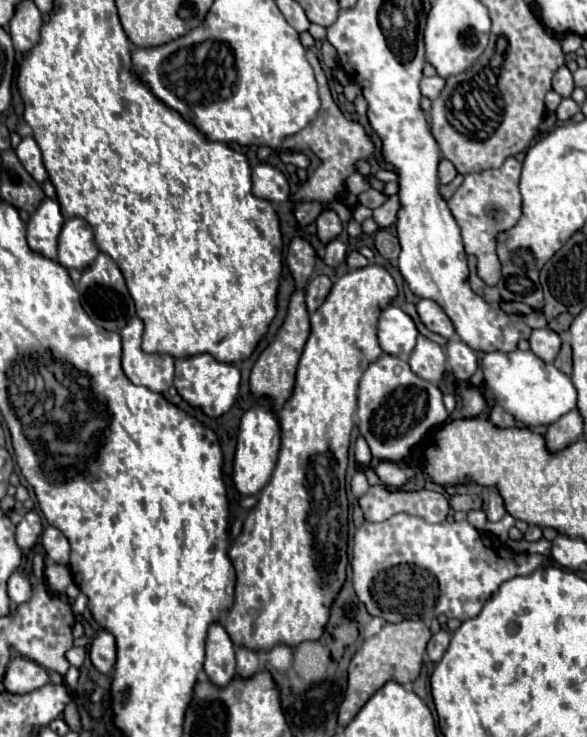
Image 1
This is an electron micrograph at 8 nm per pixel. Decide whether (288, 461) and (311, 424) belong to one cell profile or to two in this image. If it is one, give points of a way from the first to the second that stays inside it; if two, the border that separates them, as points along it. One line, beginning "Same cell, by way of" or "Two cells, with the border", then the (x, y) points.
Same cell, by way of (300, 466)

